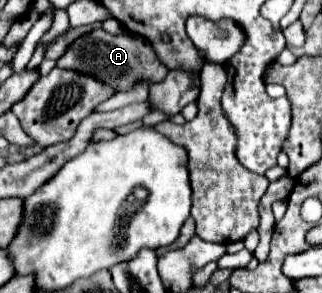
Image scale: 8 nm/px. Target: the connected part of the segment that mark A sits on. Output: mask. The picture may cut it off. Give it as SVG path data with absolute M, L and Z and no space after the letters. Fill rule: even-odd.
M95 30L71 44L71 48L57 60L59 68L69 68L77 72L85 72L113 84L119 92L131 88L135 82L147 78L151 82L161 82L167 76L167 68L157 60L153 46L147 38L137 36L133 32L123 32L119 36L111 36L105 30Z

